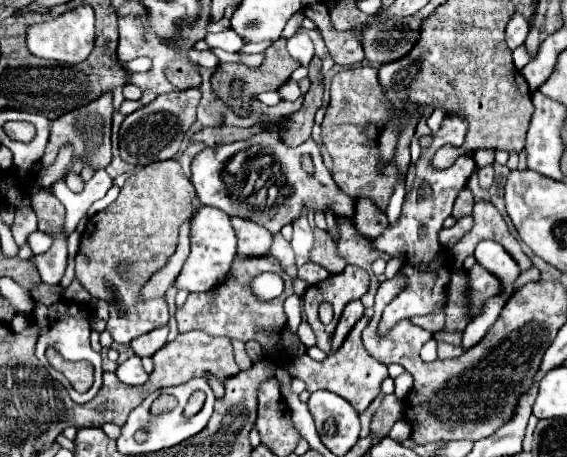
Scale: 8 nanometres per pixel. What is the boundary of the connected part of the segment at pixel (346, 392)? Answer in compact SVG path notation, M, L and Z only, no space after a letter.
M362 316L358 320L358 324L352 328L352 332L348 334L342 348L338 352L332 352L324 362L316 362L308 354L292 360L288 364L290 374L294 378L300 378L306 384L308 392L316 392L316 390L334 392L334 394L342 396L344 400L348 400L358 412L364 412L368 408L368 404L380 394L382 380L388 378L388 368L382 362L378 362L376 358L372 358L362 344L362 330L368 324L370 324L370 316Z

